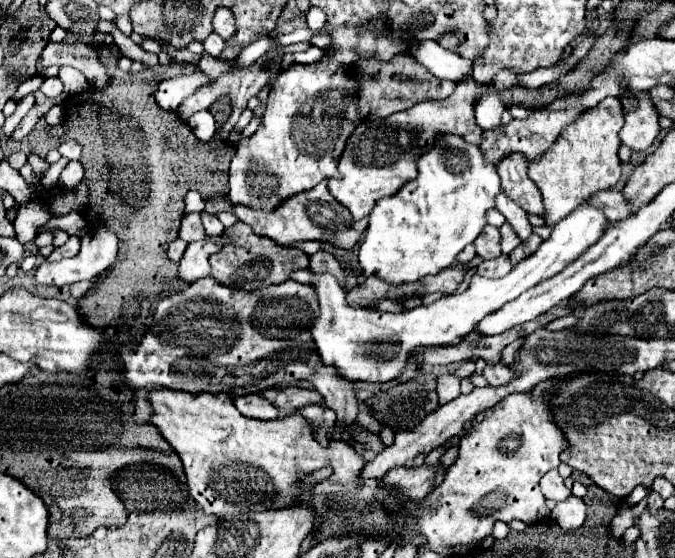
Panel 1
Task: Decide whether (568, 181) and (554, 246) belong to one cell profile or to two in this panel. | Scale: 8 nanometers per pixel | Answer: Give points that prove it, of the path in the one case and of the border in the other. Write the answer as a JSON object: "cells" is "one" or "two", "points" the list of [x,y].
{"cells":"two","points":[[552,227],[566,216],[569,216],[574,208],[583,204],[583,201],[589,201]]}

